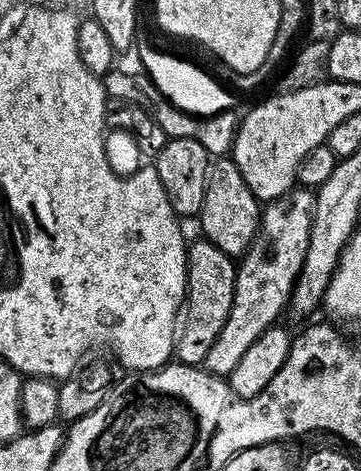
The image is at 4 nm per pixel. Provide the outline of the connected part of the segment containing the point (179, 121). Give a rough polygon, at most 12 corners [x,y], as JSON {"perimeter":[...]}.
{"perimeter":[[145,72],[101,75],[107,99],[142,108],[167,138],[234,149],[233,109],[195,116],[173,106]]}

